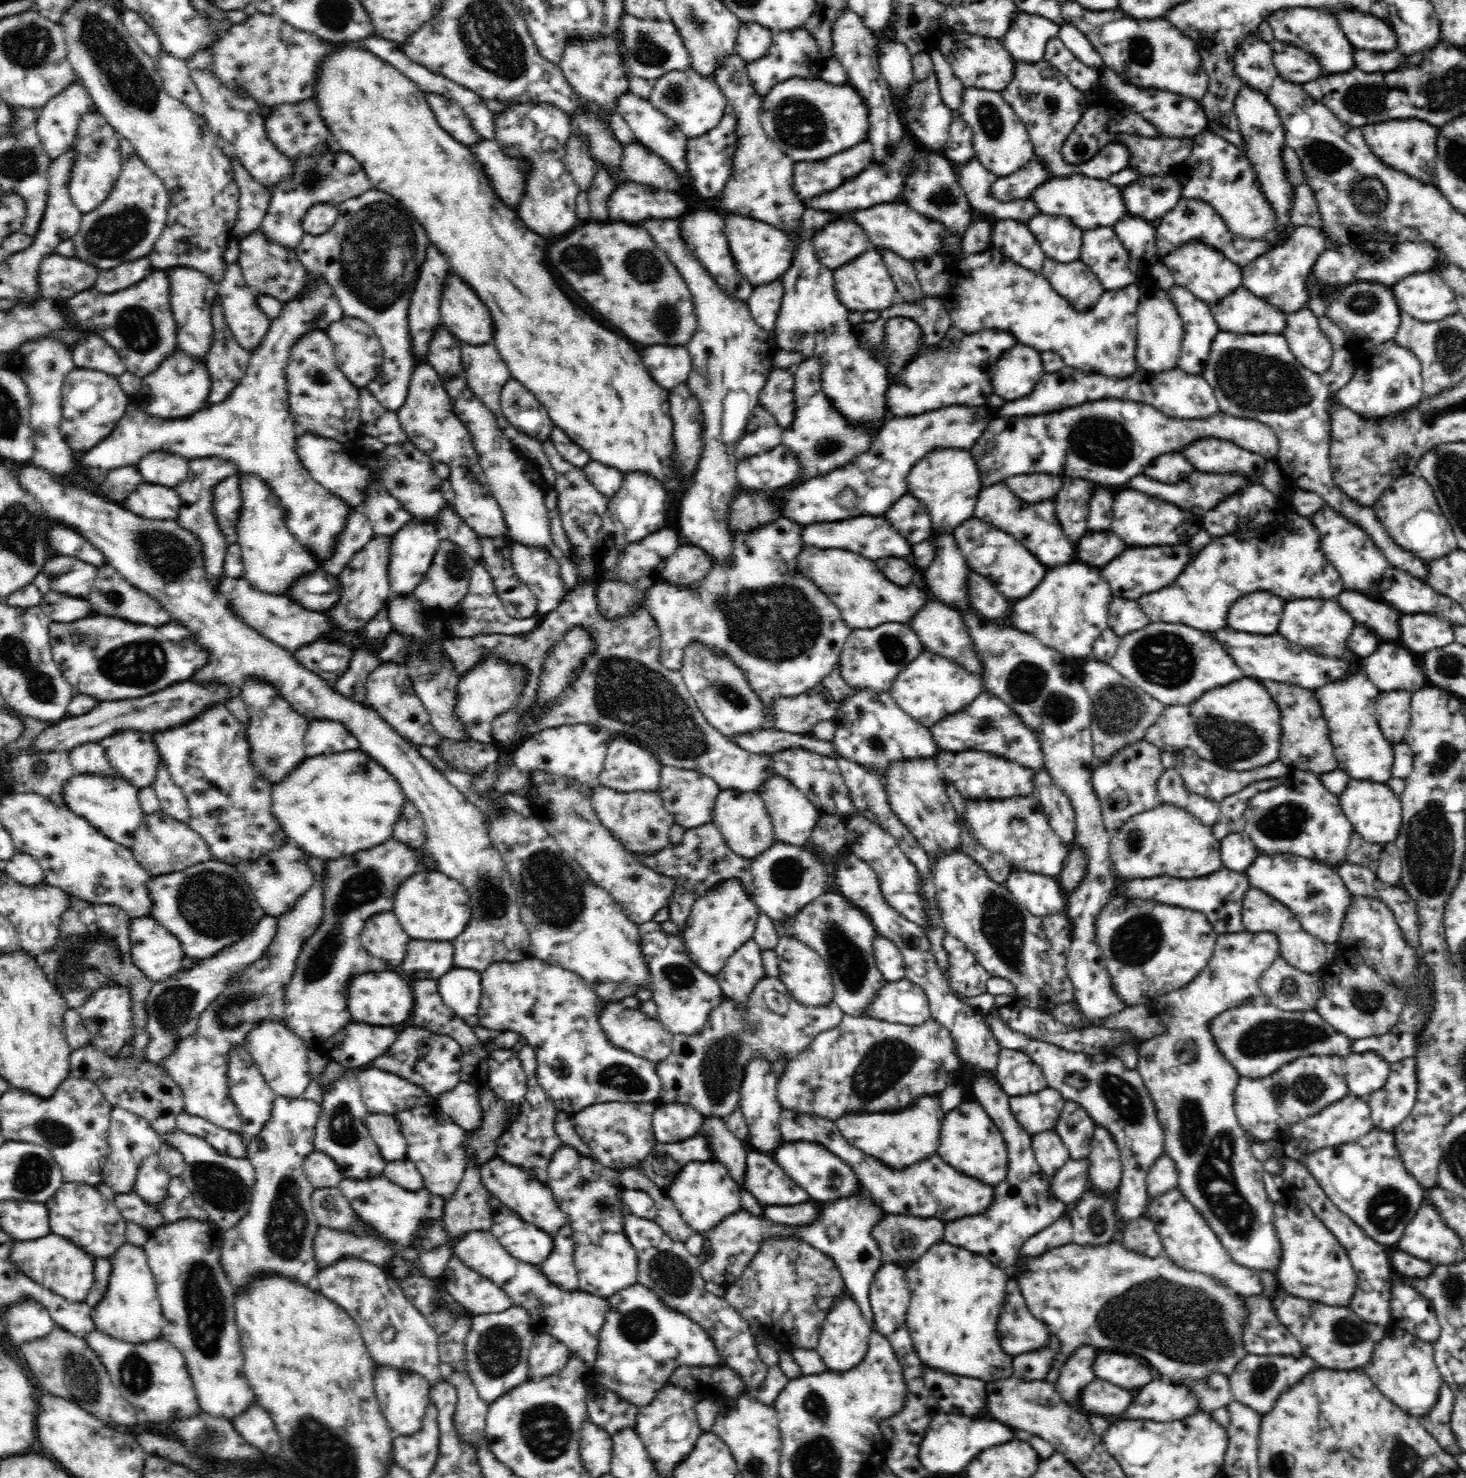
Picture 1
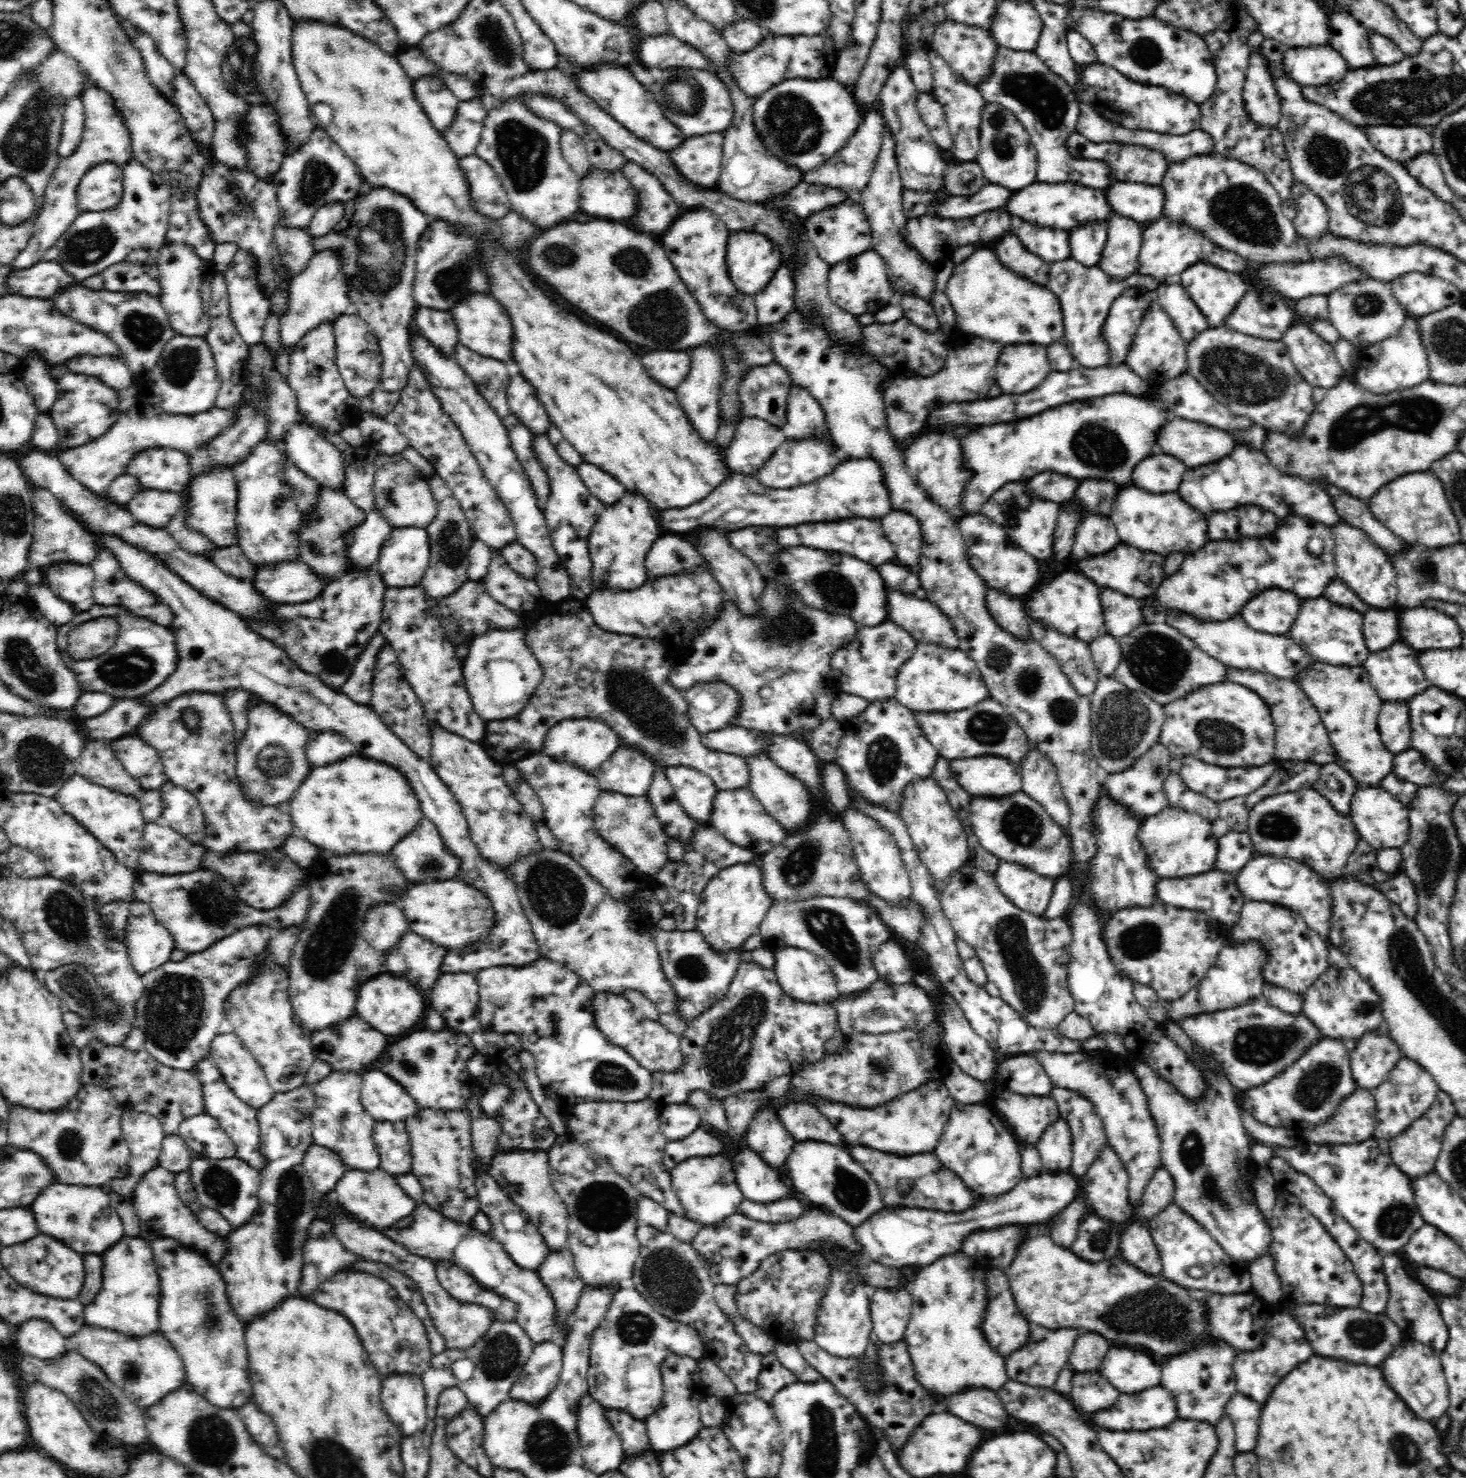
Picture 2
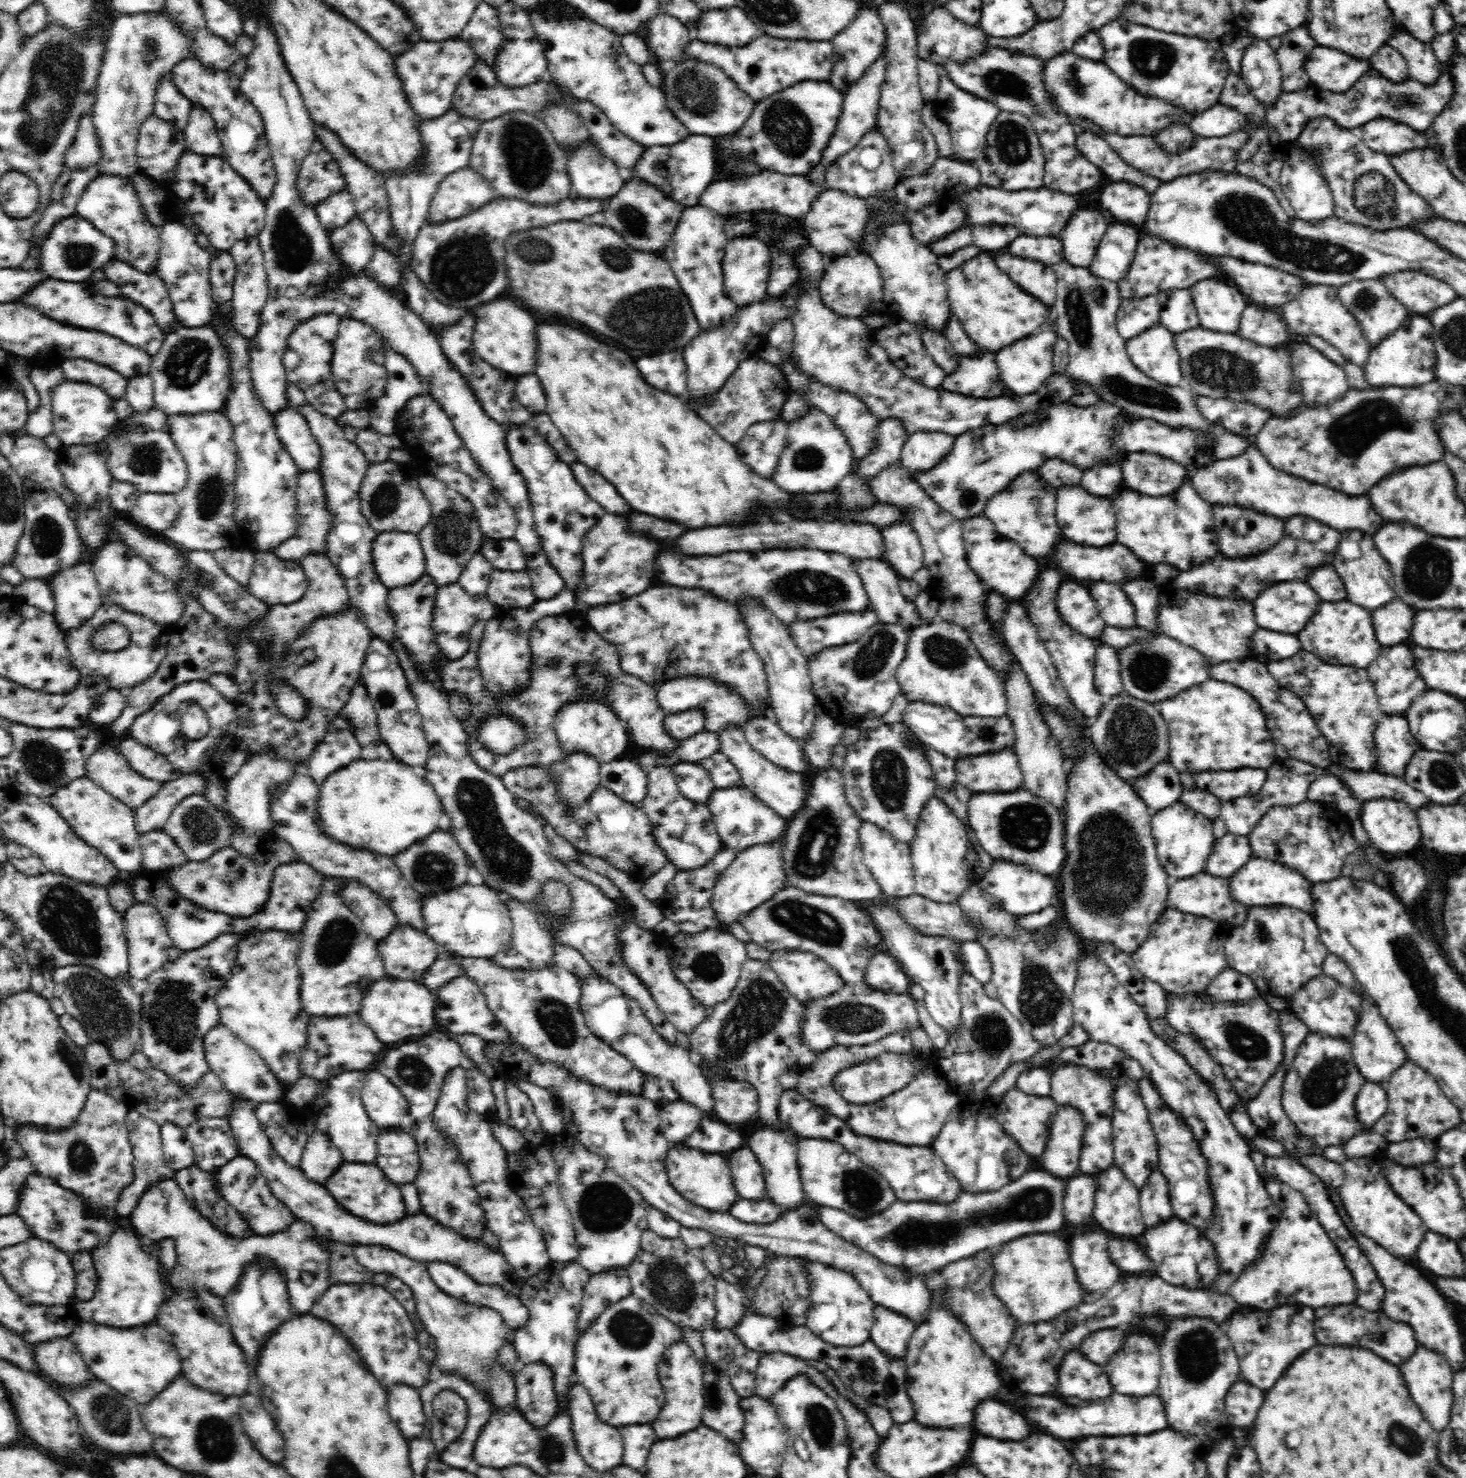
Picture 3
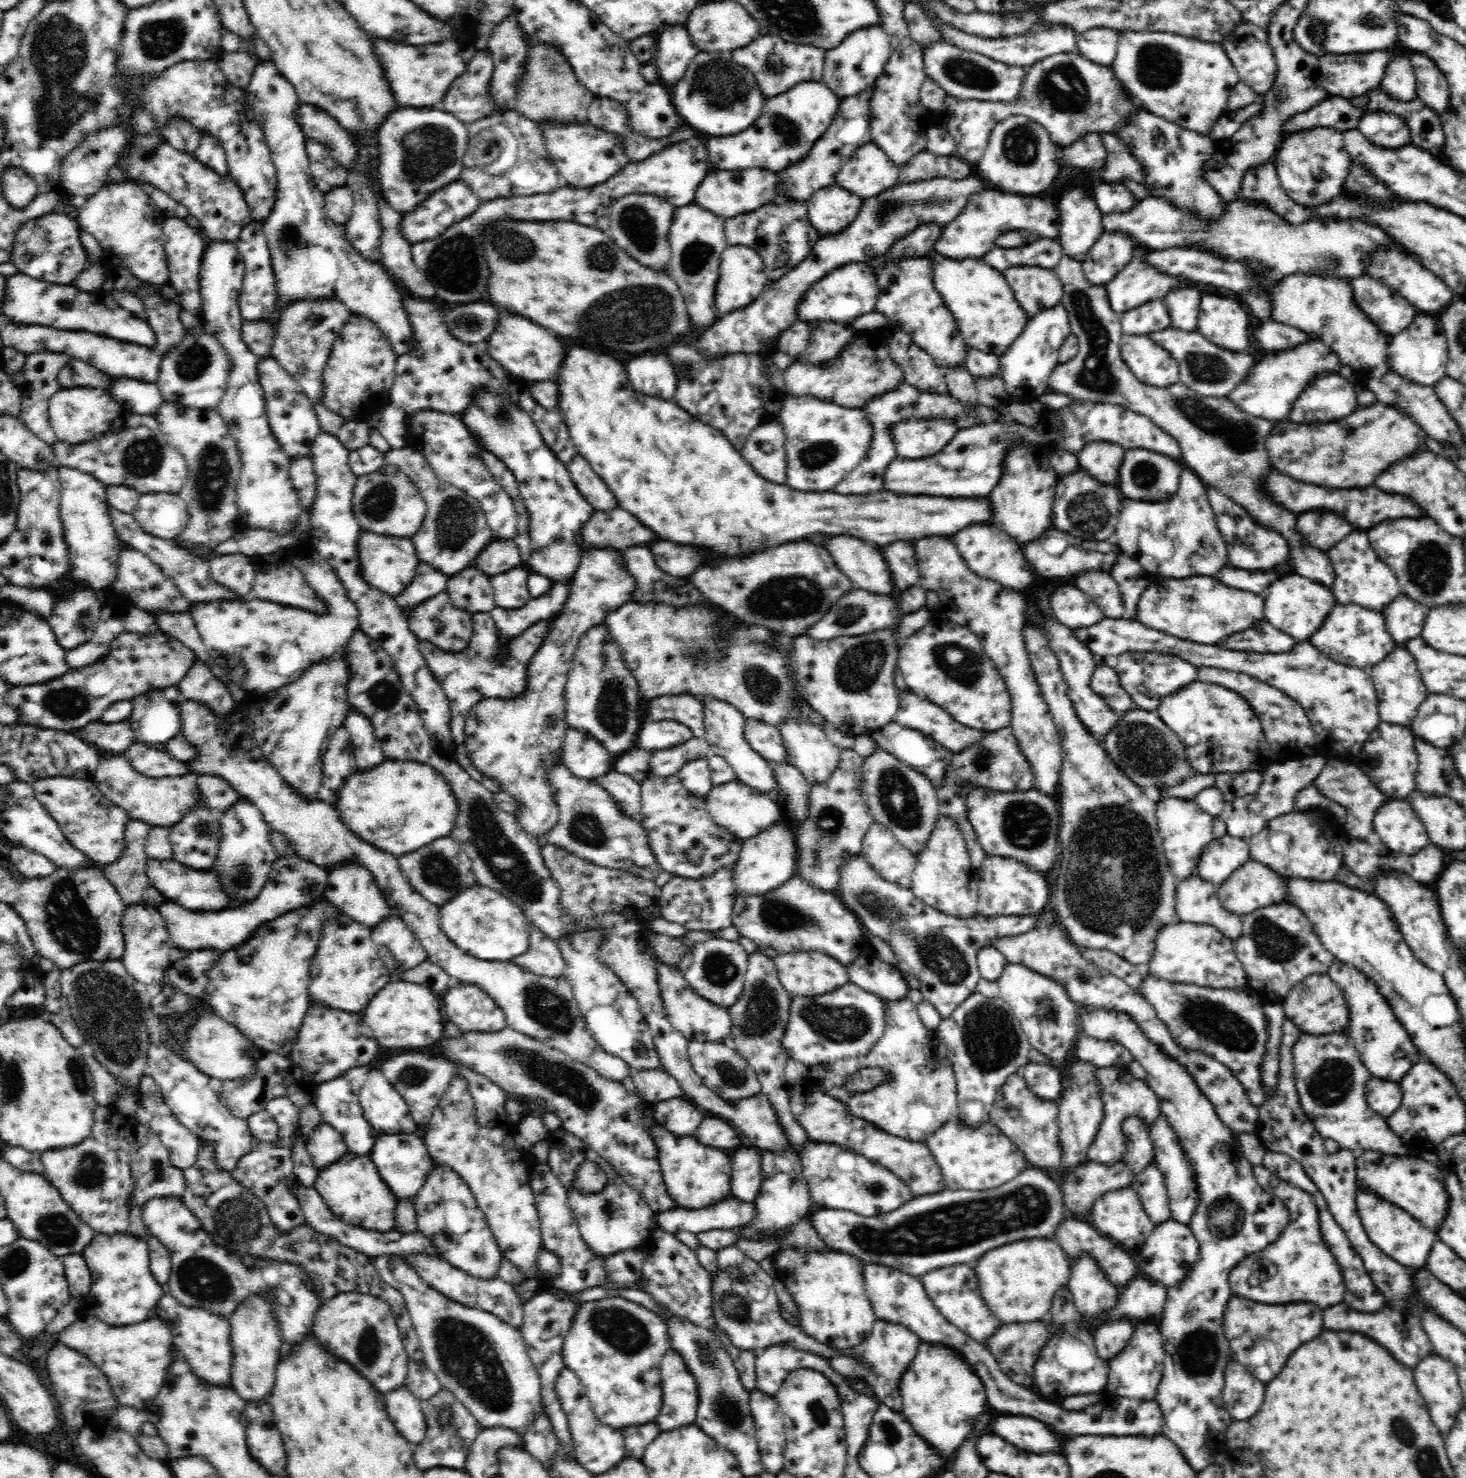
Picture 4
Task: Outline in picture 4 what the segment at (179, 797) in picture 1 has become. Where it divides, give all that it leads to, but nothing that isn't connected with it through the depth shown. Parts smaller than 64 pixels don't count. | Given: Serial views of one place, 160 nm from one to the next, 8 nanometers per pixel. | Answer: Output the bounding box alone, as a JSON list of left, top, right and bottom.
[170,807,220,870]

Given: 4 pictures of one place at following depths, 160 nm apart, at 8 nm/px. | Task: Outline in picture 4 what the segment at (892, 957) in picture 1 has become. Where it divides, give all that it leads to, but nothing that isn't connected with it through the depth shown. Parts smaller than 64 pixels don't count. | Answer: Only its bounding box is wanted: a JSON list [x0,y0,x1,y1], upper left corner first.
[847,957,909,1001]

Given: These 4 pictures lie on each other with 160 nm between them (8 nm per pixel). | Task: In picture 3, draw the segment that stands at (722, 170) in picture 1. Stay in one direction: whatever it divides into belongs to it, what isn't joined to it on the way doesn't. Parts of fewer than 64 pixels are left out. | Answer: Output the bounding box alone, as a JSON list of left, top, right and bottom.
[621,135,717,206]

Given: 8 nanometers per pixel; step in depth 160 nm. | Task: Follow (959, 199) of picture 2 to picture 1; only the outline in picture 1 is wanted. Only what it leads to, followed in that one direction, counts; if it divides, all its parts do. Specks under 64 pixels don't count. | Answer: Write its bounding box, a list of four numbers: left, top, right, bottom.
[990,156,1052,202]

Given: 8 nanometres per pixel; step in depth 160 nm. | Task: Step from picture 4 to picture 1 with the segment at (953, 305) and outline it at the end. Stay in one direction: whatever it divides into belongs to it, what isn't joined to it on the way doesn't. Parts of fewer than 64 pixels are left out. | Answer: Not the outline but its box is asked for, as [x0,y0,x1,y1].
[943,248,1142,378]

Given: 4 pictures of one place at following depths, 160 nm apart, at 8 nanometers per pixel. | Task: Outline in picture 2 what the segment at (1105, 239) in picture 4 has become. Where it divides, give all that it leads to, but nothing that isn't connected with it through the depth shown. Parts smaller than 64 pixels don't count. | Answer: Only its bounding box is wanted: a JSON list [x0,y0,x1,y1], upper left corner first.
[1097,214,1144,281]

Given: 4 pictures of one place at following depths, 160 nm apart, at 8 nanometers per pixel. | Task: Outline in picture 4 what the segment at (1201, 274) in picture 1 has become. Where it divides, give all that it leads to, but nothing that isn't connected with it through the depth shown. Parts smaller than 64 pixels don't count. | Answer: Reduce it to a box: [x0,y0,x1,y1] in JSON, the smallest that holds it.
[1196,294,1250,352]

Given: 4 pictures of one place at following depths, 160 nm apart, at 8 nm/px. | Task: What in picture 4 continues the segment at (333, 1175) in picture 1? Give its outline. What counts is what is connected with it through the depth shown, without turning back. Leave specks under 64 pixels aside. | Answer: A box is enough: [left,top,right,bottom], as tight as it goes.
[305,1121,349,1169]

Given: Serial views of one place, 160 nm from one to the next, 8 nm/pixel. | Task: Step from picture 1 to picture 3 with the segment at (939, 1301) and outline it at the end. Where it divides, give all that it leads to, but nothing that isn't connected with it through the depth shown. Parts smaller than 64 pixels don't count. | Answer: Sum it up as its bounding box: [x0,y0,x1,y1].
[904,1298,1004,1430]

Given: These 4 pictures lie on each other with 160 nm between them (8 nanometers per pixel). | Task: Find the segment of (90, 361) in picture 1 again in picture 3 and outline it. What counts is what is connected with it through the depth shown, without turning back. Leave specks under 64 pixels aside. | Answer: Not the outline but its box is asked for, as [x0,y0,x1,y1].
[60,360,128,399]

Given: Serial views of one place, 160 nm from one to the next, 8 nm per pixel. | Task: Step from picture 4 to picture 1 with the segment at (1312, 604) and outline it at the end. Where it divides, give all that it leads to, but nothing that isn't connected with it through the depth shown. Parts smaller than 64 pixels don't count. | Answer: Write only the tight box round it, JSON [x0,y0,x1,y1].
[1227,593,1287,634]

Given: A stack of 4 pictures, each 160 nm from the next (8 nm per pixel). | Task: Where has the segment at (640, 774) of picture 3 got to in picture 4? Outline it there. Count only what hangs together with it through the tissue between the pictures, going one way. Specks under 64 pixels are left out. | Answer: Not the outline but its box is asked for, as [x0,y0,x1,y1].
[594,770,641,821]

